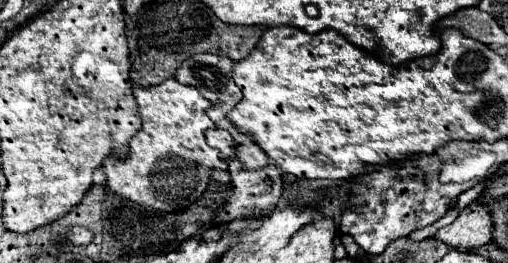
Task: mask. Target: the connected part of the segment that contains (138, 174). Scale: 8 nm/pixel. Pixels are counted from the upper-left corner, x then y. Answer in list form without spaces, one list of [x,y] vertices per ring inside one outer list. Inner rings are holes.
[[[176,79],[142,89],[134,87],[142,129],[130,139],[130,155],[124,161],[114,157],[104,161],[106,187],[110,193],[122,195],[138,205],[152,207],[162,213],[180,213],[196,203],[212,181],[214,169],[228,169],[218,149],[206,143],[204,131],[216,127],[206,115],[210,103],[196,87],[186,87]]]

